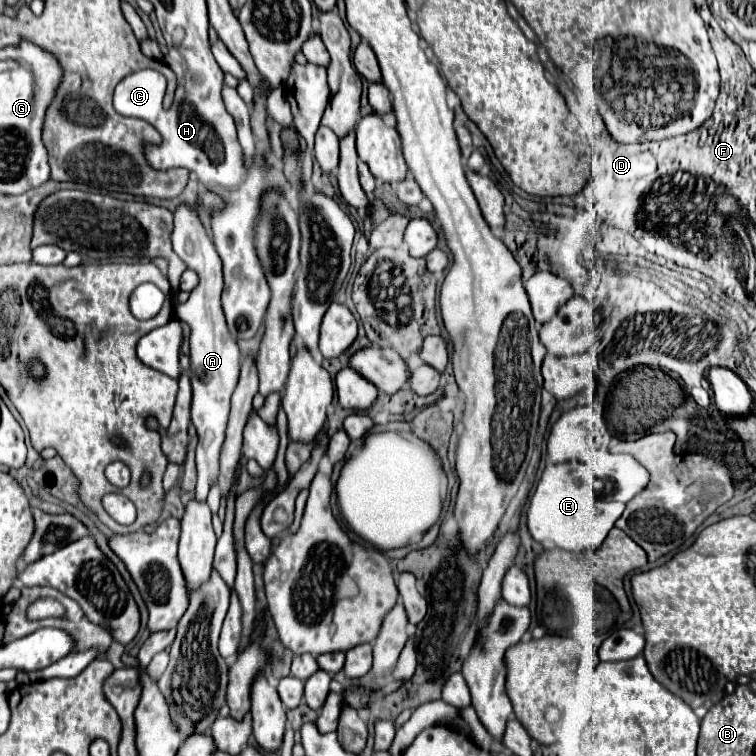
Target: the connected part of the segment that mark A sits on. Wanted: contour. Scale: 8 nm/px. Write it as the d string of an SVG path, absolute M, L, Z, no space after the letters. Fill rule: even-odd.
M179 205L175 211L175 229L171 235L173 251L187 263L189 269L197 271L199 285L197 291L191 293L185 305L179 305L175 315L191 327L191 385L193 385L193 405L191 405L191 421L199 433L197 445L197 491L195 499L206 501L209 493L209 483L217 479L219 473L219 449L225 439L225 425L229 419L229 403L233 389L239 379L239 365L241 353L227 331L223 309L221 309L221 289L223 289L223 275L221 275L221 259L213 247L211 237L207 235L205 227L197 217L195 207Z

